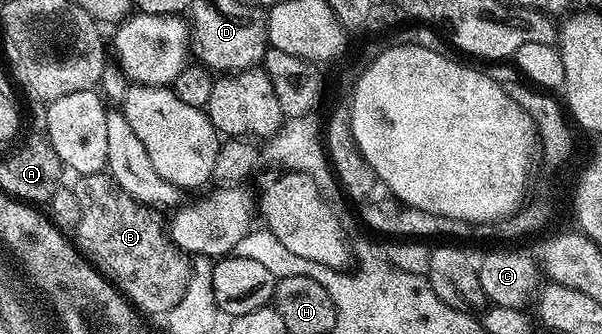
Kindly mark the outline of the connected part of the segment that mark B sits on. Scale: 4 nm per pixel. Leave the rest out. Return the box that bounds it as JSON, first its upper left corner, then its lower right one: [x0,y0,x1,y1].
[72,173,192,316]

